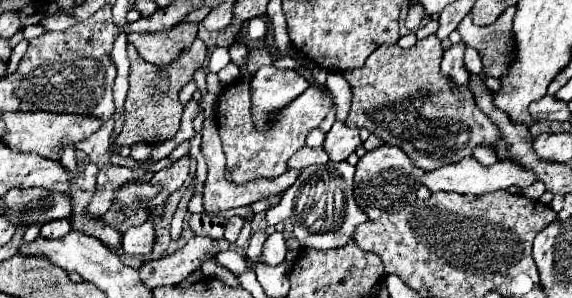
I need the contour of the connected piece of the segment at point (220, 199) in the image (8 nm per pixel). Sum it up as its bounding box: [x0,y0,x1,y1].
[202,120,300,212]

